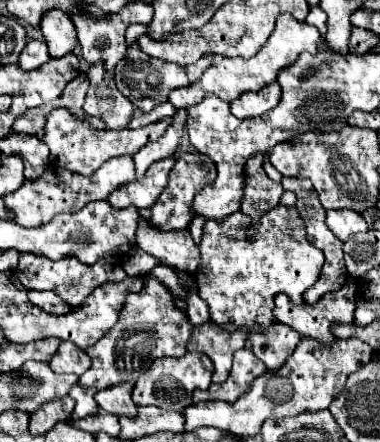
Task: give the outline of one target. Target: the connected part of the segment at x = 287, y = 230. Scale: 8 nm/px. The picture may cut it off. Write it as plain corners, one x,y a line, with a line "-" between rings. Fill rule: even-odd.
286,205
274,207
258,223
252,223
242,211
226,221
206,221
200,255
202,265
194,275
200,297
210,305
212,321
226,331
272,325
274,297
286,293
294,305
300,305
302,293
318,281
324,265
324,253
306,239
300,213

